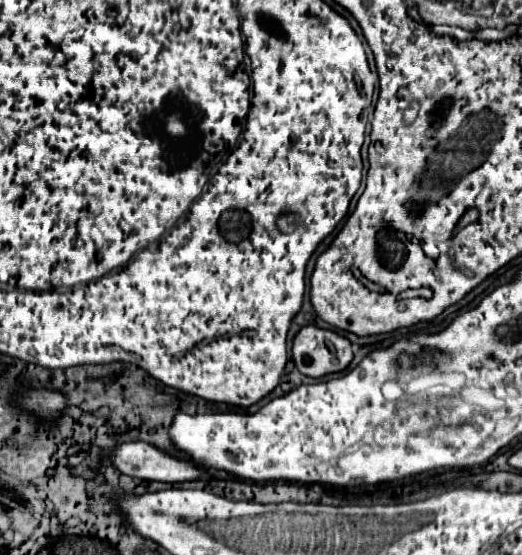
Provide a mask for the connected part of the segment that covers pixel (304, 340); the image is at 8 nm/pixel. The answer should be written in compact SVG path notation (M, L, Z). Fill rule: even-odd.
M314 325L300 329L294 339L292 355L296 369L314 379L344 371L354 357L352 343L346 337Z

